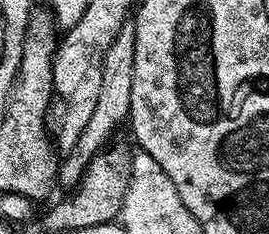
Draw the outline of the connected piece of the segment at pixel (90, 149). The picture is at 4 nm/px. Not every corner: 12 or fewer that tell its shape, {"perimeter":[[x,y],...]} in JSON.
{"perimeter":[[135,24],[102,59],[102,92],[59,184],[74,187],[130,117]]}

